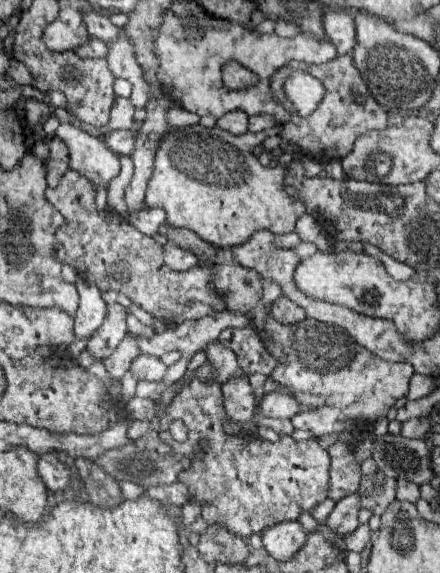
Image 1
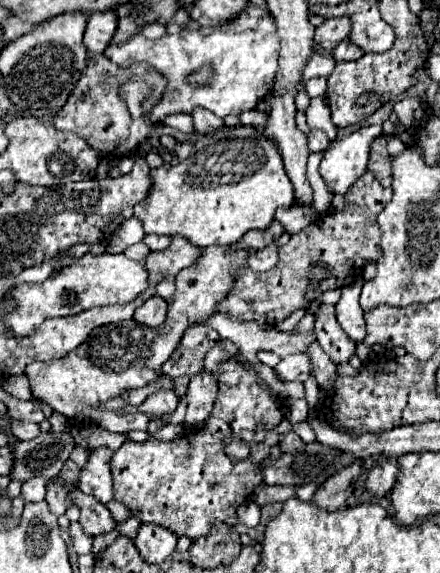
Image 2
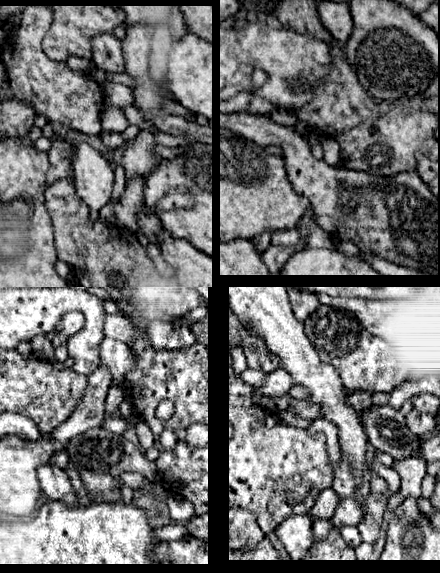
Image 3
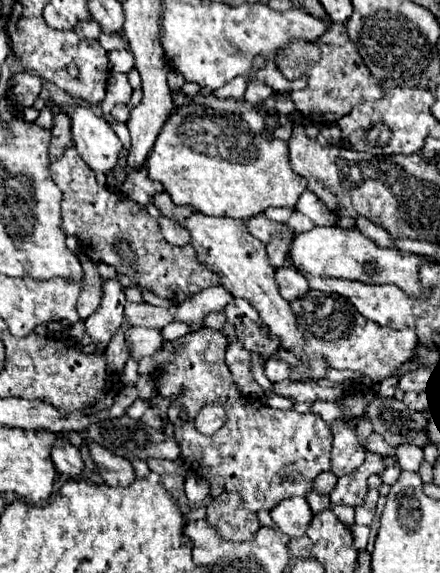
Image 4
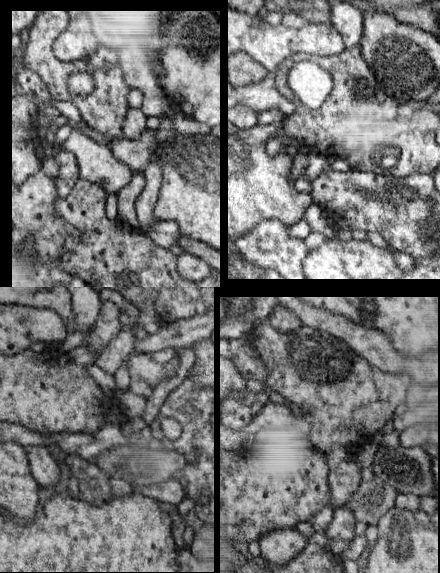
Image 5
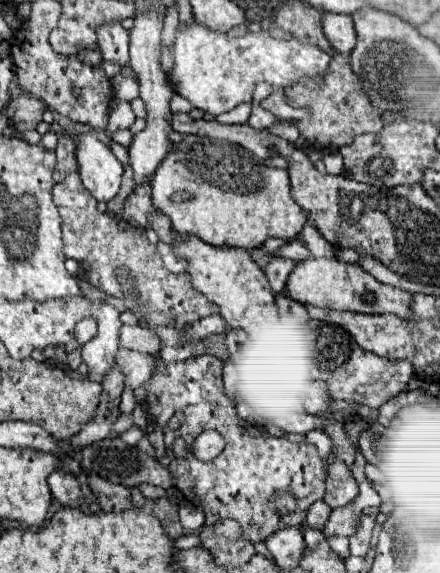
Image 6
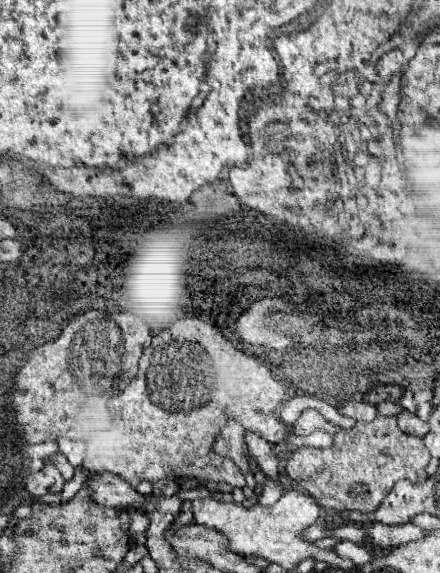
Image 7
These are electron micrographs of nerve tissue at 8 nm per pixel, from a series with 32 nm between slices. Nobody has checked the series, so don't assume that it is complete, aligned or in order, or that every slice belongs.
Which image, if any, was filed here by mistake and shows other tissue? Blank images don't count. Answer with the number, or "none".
7

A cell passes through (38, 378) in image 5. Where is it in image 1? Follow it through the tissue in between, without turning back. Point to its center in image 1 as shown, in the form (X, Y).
(53, 393)

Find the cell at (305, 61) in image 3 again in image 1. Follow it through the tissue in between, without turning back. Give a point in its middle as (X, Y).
(191, 46)

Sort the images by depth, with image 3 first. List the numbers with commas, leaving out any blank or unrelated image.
3, 6, 4, 2, 1, 5

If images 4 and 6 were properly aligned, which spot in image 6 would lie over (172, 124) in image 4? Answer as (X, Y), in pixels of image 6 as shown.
(174, 151)

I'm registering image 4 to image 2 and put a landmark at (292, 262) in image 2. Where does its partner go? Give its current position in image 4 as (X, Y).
(148, 236)

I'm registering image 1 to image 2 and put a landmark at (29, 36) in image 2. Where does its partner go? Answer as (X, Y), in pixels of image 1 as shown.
(410, 36)

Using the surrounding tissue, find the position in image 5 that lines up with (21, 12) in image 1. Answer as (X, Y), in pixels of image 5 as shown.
(32, 23)

